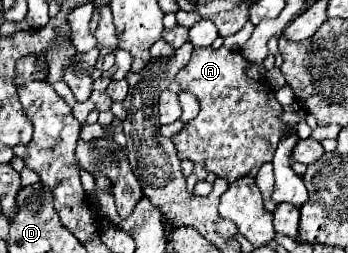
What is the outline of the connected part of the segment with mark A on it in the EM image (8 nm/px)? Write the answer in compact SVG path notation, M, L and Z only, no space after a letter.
M195 49L189 65L177 73L175 81L199 99L201 111L189 121L173 143L179 151L179 159L191 159L193 163L205 161L207 171L235 183L243 175L255 177L263 163L273 161L279 141L295 133L293 125L285 125L279 115L283 107L275 99L275 91L265 81L247 79L245 71L251 63L231 49Z

